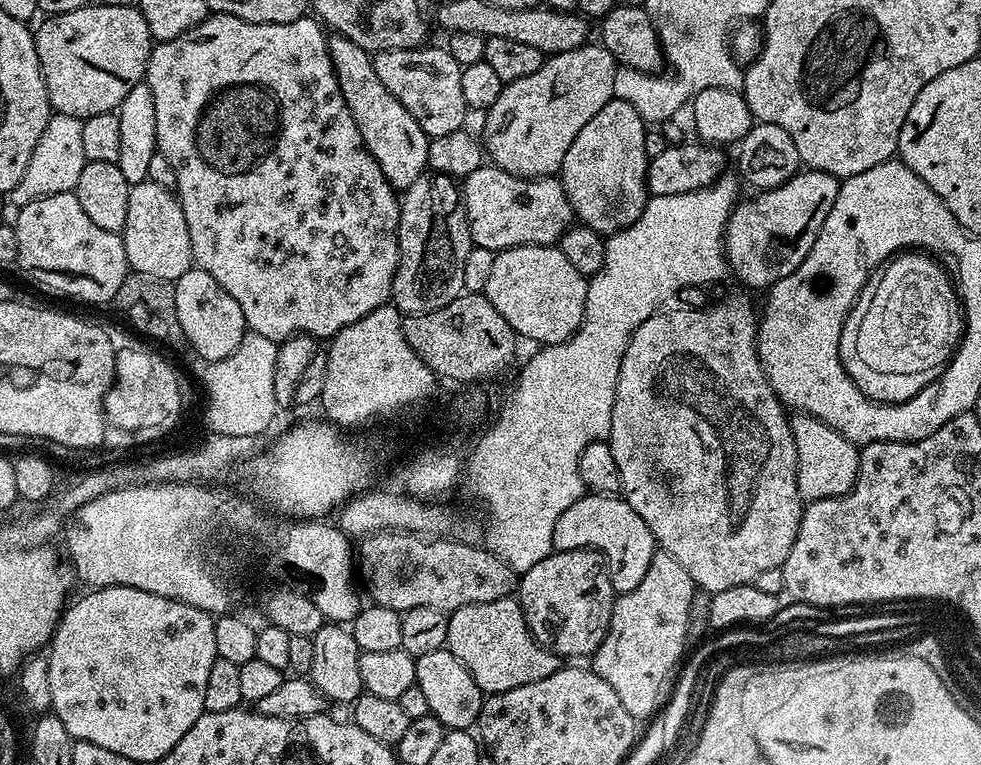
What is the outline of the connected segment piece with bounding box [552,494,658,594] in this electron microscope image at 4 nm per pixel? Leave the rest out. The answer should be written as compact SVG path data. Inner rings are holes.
M585 494L554 522L552 547L557 552L586 548L599 554L613 593L623 594L642 582L658 545L646 522L642 522L642 518L638 518L638 514L634 514L631 506L619 495Z

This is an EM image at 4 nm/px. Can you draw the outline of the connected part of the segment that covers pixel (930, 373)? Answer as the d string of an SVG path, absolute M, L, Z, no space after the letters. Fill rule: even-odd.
M904 250L891 257L891 260L879 269L878 275L869 279L868 283L864 285L856 303L853 304L852 309L844 317L844 329L840 335L840 360L844 364L846 374L854 382L854 386L858 386L858 390L862 390L862 394L866 394L870 399L879 402L879 404L901 404L906 402L910 398L914 398L914 394L918 394L918 390L922 390L932 383L937 376L941 376L948 366L948 361L952 359L956 352L961 336L964 334L962 301L957 289L954 287L953 277L949 273L948 277L932 260L935 259L931 255L920 250Z

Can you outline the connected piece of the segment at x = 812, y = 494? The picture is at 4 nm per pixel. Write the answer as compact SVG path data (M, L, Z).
M796 414L791 417L790 423L796 443L796 481L801 501L811 502L846 495L858 478L860 448L842 438L838 430L826 426L826 422L813 416Z

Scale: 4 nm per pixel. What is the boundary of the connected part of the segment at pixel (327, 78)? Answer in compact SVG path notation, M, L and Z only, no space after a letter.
M210 14L201 24L186 30L186 34L173 40L159 41L152 49L146 73L150 94L154 94L154 114L158 118L156 147L159 155L174 166L174 192L190 230L195 267L206 270L206 274L210 274L210 278L214 278L214 282L218 282L218 286L222 286L226 294L242 306L245 325L251 331L277 342L301 334L317 338L337 336L346 326L358 322L358 318L366 318L370 310L378 310L378 306L389 303L400 261L400 241L396 239L396 231L400 228L397 189L384 177L378 162L374 162L366 150L362 134L358 134L358 126L354 126L354 118L350 110L346 110L346 98L342 98L330 58L328 36L325 29L311 19L295 20L289 24L255 24L237 16Z

